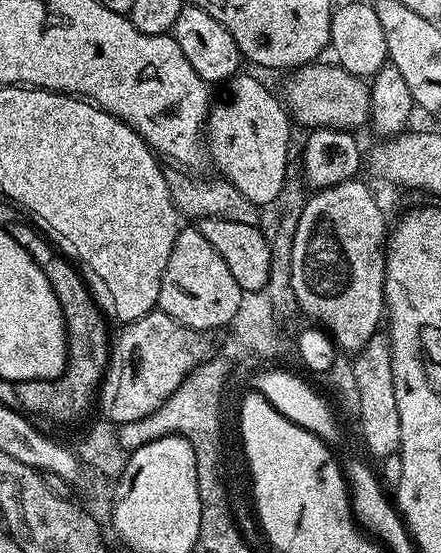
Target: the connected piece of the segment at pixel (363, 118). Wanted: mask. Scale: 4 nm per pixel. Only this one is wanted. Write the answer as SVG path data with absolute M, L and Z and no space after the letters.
M315 61L298 66L286 79L284 103L297 126L305 129L336 127L350 131L354 127L366 127L370 117L370 88L365 78L353 75L333 62Z

